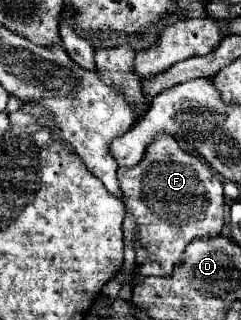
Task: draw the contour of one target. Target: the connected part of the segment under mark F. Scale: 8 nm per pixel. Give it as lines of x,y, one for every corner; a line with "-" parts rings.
155,137
137,167
117,171
125,209
137,221
137,265
131,287
139,277
171,275
185,247
197,237
215,237
223,229
223,183
197,155
179,147
175,137

